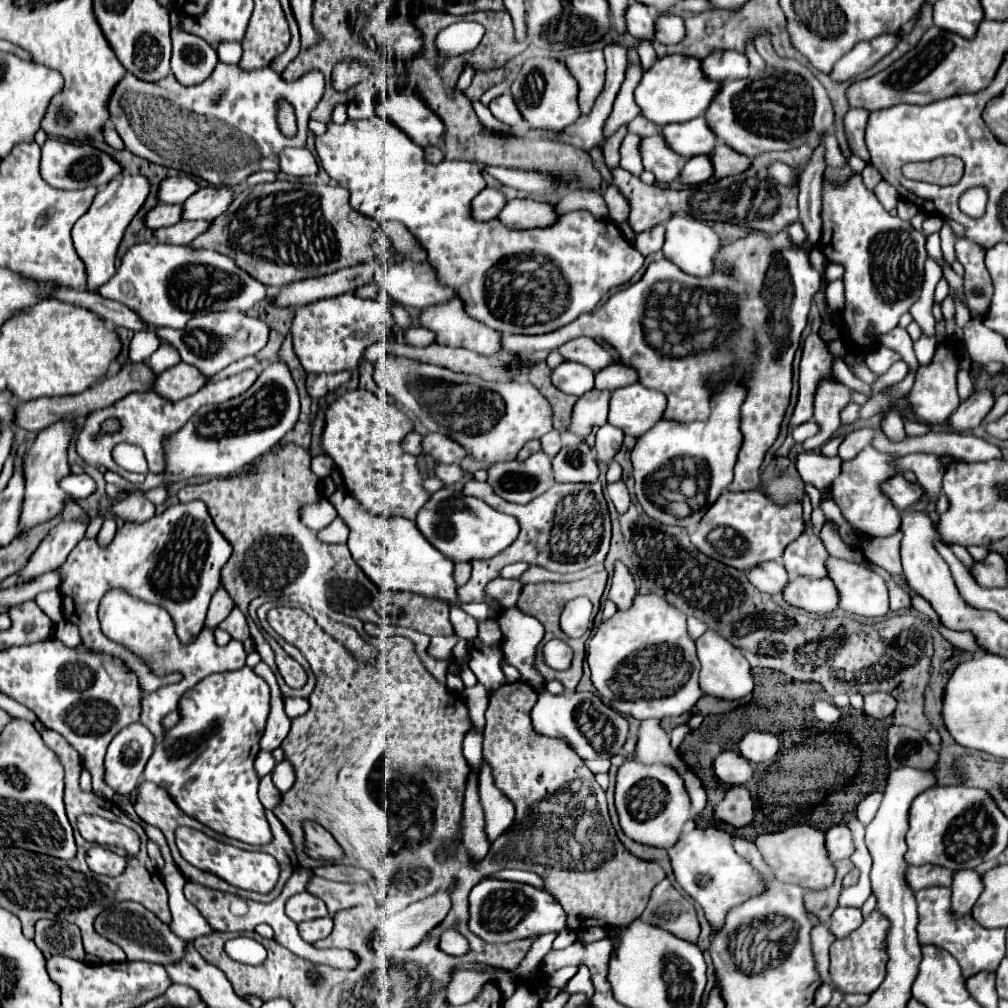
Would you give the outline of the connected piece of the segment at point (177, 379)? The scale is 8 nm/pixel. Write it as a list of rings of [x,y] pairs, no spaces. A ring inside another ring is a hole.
[[[177,363],[177,367],[169,367],[153,381],[153,391],[167,401],[179,401],[187,395],[193,395],[205,385],[205,377],[187,363]]]

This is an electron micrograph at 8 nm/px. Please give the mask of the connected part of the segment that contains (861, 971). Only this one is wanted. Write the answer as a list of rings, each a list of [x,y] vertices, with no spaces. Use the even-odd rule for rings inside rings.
[[[873,911],[871,917],[867,917],[859,929],[855,929],[845,939],[837,939],[831,945],[829,973],[837,989],[841,989],[843,993],[873,993],[881,985],[887,963],[887,953],[885,953],[887,927],[889,927],[887,919],[879,911]]]

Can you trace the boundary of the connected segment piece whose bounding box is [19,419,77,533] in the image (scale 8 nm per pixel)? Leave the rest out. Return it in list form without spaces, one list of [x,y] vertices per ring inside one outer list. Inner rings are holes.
[[[59,419],[53,423],[53,427],[45,427],[35,443],[31,445],[27,457],[25,457],[25,501],[21,509],[21,529],[19,533],[25,533],[27,529],[55,517],[63,509],[63,499],[69,497],[57,487],[57,481],[69,473],[67,463],[67,451],[77,433],[77,421],[75,419]]]

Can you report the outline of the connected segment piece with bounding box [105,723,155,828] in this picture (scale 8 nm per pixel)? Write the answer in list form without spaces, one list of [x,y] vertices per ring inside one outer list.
[[[131,723],[129,727],[121,729],[121,731],[113,737],[113,741],[109,743],[109,751],[107,751],[107,755],[105,755],[105,783],[107,783],[115,793],[127,795],[127,811],[129,812],[124,813],[142,828],[142,821],[138,815],[135,812],[131,812],[129,795],[131,795],[131,791],[135,789],[135,785],[139,783],[139,777],[141,777],[141,773],[143,773],[143,767],[145,767],[145,763],[147,763],[147,759],[149,759],[149,755],[151,755],[151,751],[153,751],[153,743],[155,743],[155,739],[153,739],[153,735],[147,731],[147,727],[143,727],[141,723]]]

